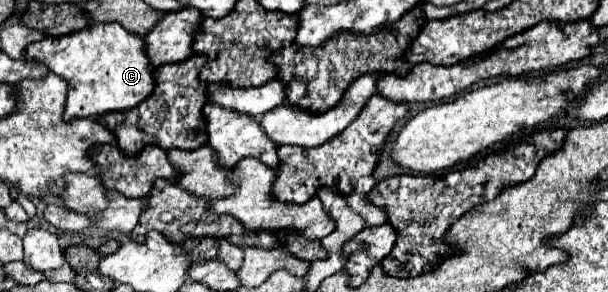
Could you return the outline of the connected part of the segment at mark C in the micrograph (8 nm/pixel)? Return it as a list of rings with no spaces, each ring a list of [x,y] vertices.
[[[95,23],[91,27],[85,27],[75,33],[67,33],[63,37],[45,37],[43,41],[31,43],[25,53],[27,59],[41,61],[59,77],[65,77],[69,81],[69,93],[67,93],[67,105],[65,105],[65,119],[73,117],[95,117],[109,111],[127,111],[141,101],[145,101],[151,95],[153,83],[153,65],[147,57],[145,41],[143,37],[131,35],[127,29],[123,29],[119,23]]]

